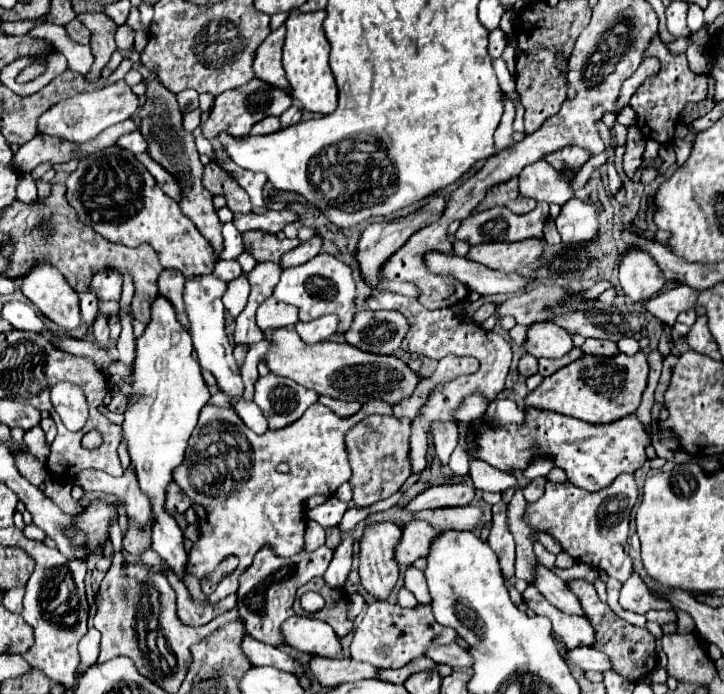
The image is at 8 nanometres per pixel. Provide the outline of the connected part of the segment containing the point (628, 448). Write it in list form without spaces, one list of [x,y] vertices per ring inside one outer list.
[[[520,405],[524,409],[524,421],[520,425],[488,425],[476,423],[474,453],[476,459],[504,471],[524,471],[536,457],[552,457],[554,465],[560,467],[568,481],[586,491],[600,491],[622,473],[634,473],[646,463],[646,447],[652,443],[652,435],[638,421],[636,415],[626,415],[606,425],[592,425],[562,413]]]

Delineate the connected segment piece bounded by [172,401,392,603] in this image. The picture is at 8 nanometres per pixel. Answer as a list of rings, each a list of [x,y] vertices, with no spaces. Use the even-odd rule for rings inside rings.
[[[370,401],[350,419],[340,419],[328,407],[314,403],[294,425],[256,435],[232,409],[204,405],[188,441],[186,457],[172,475],[190,497],[202,533],[190,549],[188,571],[202,579],[226,557],[236,555],[240,559],[230,579],[224,579],[208,597],[210,603],[218,603],[238,591],[240,575],[252,565],[254,555],[264,545],[272,545],[272,551],[280,557],[292,557],[304,549],[304,505],[312,495],[334,495],[352,477],[344,433],[370,413],[392,415],[392,407],[384,401]],[[278,463],[288,463],[290,473],[278,473]]]

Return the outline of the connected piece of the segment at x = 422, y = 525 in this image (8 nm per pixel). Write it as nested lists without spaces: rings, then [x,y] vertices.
[[[414,521],[402,533],[402,543],[396,547],[396,561],[402,571],[412,565],[418,557],[428,557],[432,537],[438,537],[440,529],[432,529],[428,521]]]

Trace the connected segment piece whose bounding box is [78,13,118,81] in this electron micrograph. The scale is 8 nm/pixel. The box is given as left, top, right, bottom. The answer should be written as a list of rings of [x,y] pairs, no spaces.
[[[84,13],[78,15],[80,21],[84,21],[84,25],[92,31],[92,55],[94,55],[94,65],[90,67],[90,71],[84,75],[88,81],[94,81],[100,77],[104,65],[110,61],[110,55],[118,49],[116,41],[114,41],[114,33],[118,29],[118,25],[104,13],[92,15],[92,13]]]

